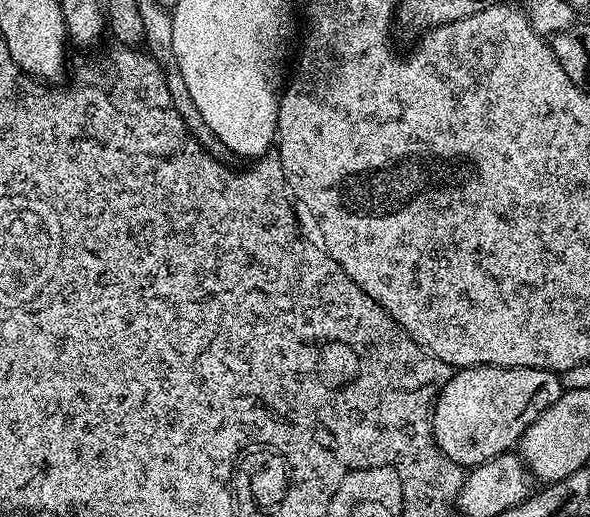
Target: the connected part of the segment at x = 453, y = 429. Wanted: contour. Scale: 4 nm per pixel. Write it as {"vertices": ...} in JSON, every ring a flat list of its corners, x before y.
{"vertices":[[465,367,456,370,452,374,451,380,443,386,435,399,435,409,431,413,431,424,433,425,435,440,439,448,445,453,445,457,449,457,454,463,459,464,464,469,473,468,478,463,484,463,486,459,492,459,504,454,508,449,514,448,518,444,519,438,525,433,525,429,529,425,533,425,533,421,537,421,537,417,541,417,541,413,545,413,545,409,549,409,549,405,553,405,553,401,557,401,562,397,563,392,562,378,556,372,546,371,545,369,529,369,528,367]]}

